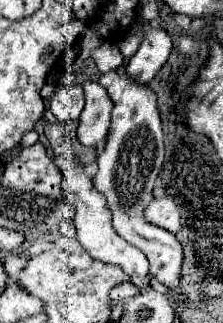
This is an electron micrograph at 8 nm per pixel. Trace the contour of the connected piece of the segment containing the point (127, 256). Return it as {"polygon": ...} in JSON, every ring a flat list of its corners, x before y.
{"polygon":[[69,162,63,168,63,194,65,198,75,206,75,226,77,226,77,240,81,242,81,246,95,258,107,264,117,264,123,268,125,274,129,274,131,282,137,284,139,288,151,288,149,286,149,266,147,266,147,258,143,258,141,250,135,250,135,246,131,246,129,242,123,242,123,238,119,238,119,234,115,234,113,226,111,226,111,210,107,208,107,200,103,198,103,194,99,190,95,190,91,176,83,170,83,166]]}

